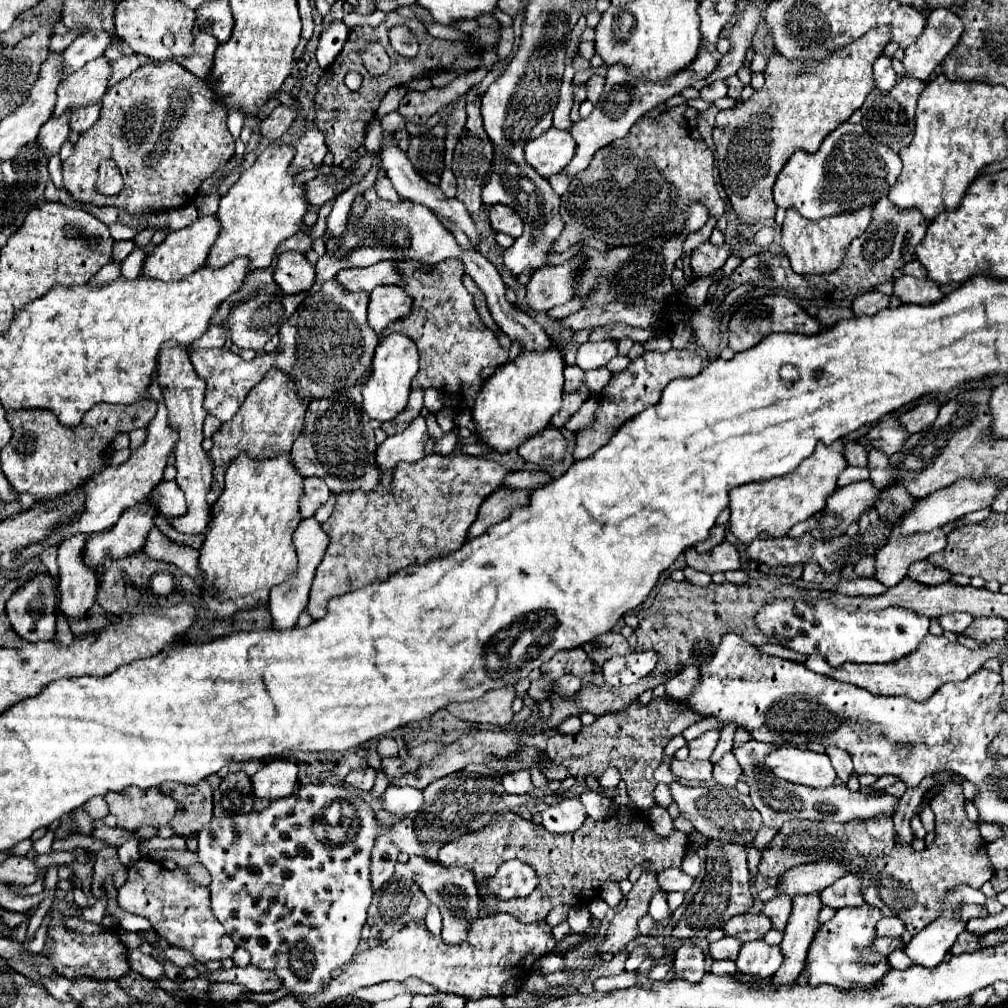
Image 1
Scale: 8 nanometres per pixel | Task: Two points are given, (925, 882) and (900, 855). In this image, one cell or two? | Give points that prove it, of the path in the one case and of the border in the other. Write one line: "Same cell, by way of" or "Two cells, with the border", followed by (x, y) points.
Same cell, by way of (909, 870)

